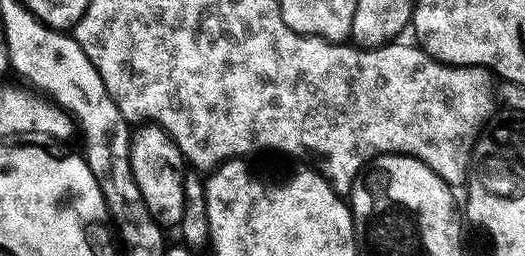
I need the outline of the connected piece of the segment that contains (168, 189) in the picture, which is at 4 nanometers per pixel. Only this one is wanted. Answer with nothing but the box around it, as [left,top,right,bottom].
[130,122,188,225]

